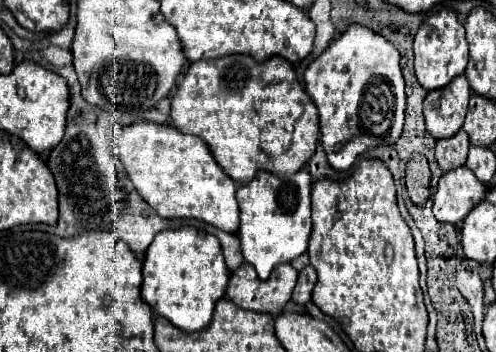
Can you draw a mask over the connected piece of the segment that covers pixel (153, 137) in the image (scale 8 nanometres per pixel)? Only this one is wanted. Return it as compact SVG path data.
M138 122L122 130L116 142L116 154L140 196L162 218L196 218L218 230L238 232L236 182L216 164L202 138L182 134L168 124Z

